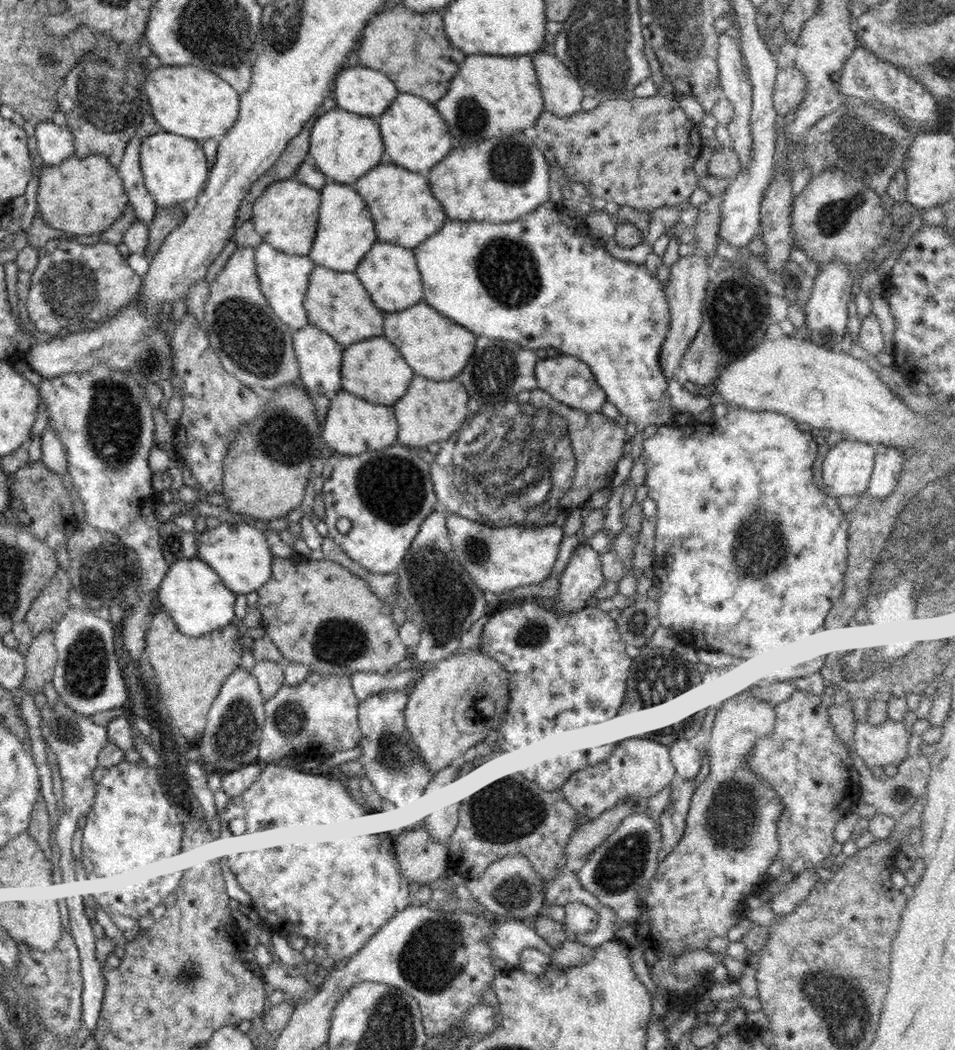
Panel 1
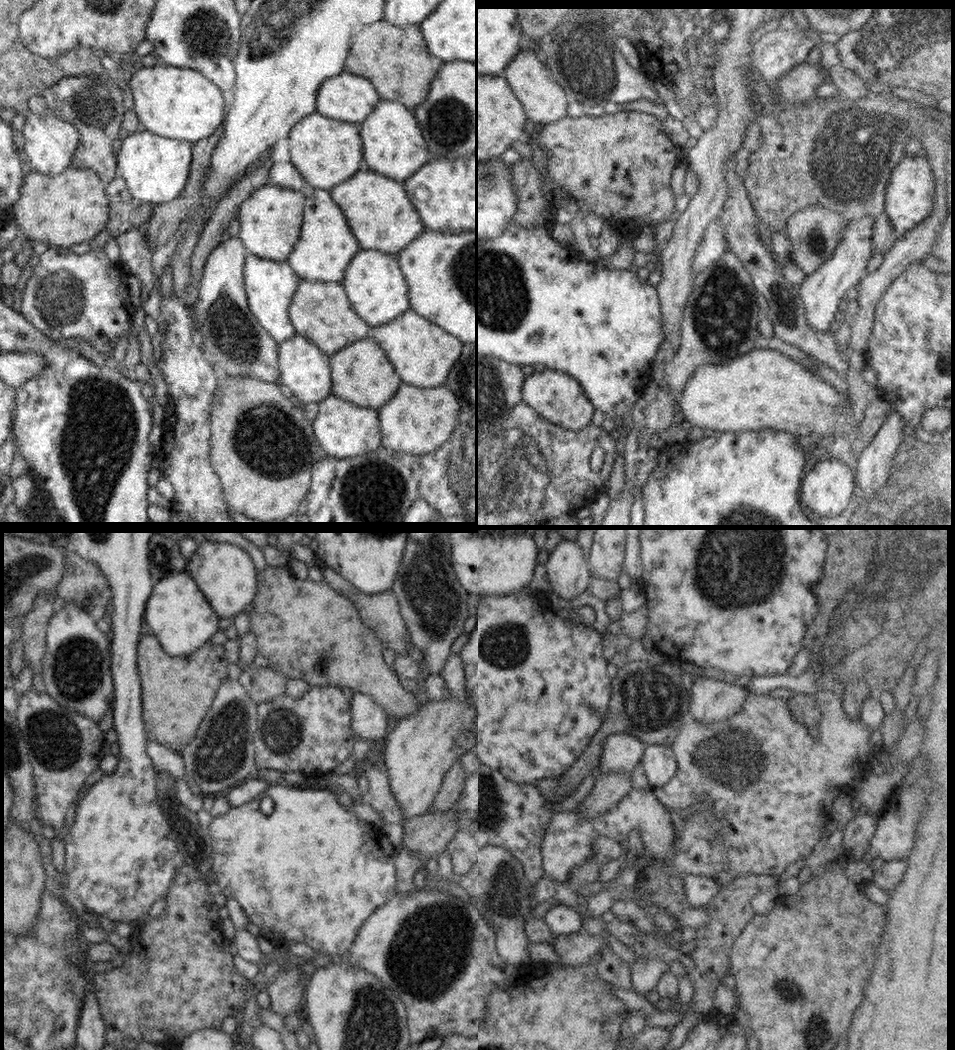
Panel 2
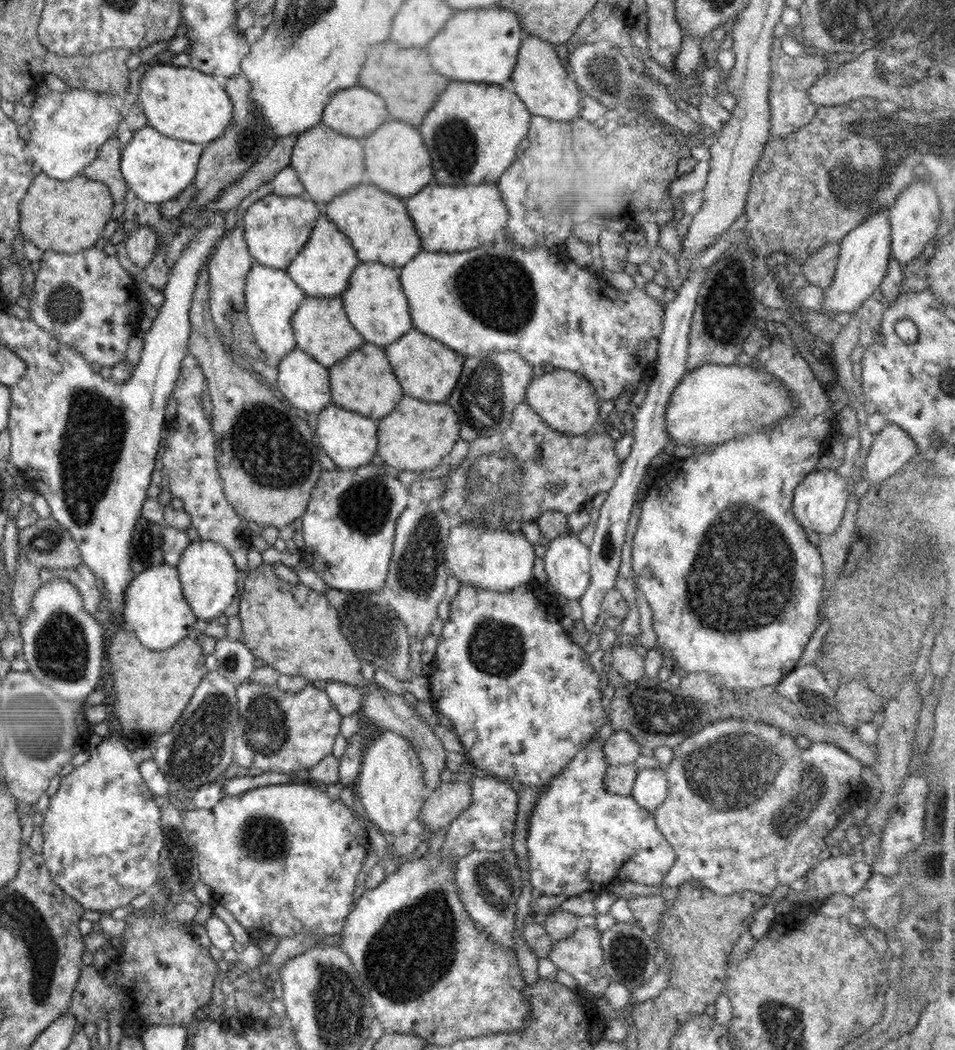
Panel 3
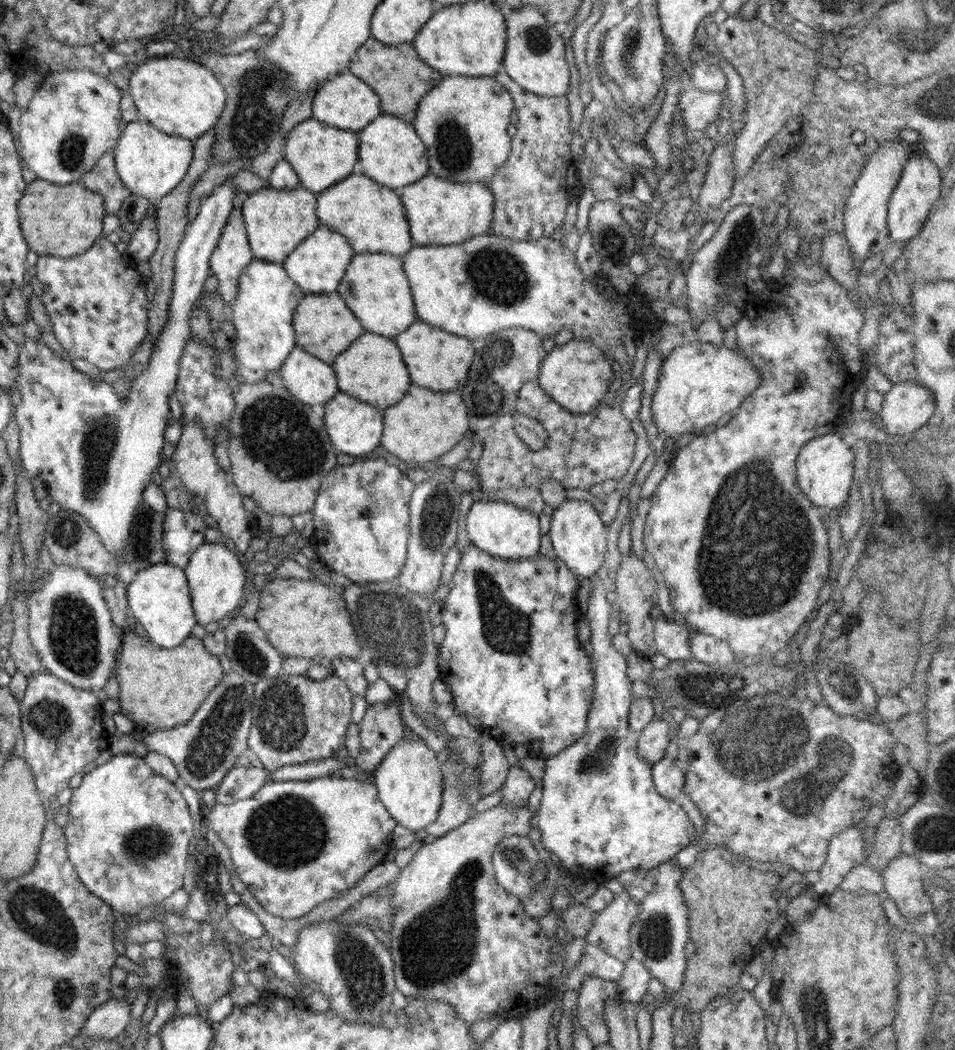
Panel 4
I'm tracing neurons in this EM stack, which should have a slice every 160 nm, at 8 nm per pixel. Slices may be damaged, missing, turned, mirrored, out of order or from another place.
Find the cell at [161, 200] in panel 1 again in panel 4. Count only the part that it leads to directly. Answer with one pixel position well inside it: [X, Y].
[152, 164]

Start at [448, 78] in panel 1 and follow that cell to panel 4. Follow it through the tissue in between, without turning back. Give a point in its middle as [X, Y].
[396, 72]

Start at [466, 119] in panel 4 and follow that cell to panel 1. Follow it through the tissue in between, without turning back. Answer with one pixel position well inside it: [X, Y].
[493, 96]

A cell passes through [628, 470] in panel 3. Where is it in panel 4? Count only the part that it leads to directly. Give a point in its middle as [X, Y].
[599, 813]

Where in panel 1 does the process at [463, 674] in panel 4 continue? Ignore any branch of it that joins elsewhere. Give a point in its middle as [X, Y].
[568, 675]

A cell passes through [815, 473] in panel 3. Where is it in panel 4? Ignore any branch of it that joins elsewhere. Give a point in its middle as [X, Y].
[825, 468]

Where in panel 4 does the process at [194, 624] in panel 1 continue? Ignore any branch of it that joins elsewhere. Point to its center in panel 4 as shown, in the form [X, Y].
[160, 600]

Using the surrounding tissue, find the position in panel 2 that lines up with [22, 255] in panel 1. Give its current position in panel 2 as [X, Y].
[12, 260]

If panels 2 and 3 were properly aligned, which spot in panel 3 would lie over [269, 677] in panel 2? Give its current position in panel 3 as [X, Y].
[257, 673]

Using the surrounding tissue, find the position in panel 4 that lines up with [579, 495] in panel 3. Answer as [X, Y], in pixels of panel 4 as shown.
[592, 477]

